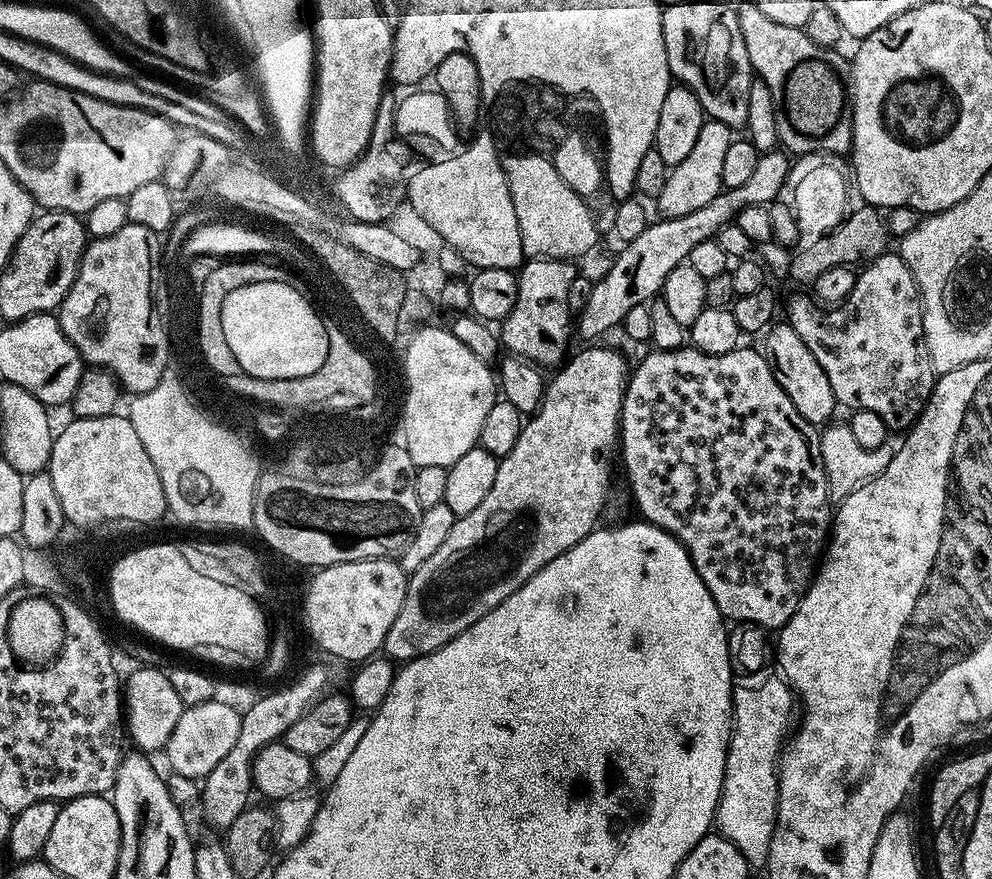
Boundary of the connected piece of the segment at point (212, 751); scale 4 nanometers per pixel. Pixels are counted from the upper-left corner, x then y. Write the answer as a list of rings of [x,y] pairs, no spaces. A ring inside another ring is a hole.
[[[214,699],[185,707],[164,747],[169,769],[182,774],[183,777],[194,777],[197,780],[208,776],[210,770],[217,766],[219,759],[237,742],[241,718],[239,709]]]

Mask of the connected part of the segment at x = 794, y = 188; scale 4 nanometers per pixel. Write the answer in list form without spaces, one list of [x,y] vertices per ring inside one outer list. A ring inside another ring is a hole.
[[[812,153],[797,157],[789,167],[785,185],[792,196],[792,208],[800,232],[795,244],[797,250],[811,247],[818,238],[835,229],[847,217],[848,188],[841,170],[833,160],[827,153]]]

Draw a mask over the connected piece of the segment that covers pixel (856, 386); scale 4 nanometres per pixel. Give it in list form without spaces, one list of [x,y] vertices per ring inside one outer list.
[[[885,251],[883,255],[871,261],[867,266],[861,267],[854,282],[854,290],[850,290],[850,294],[842,303],[825,310],[811,295],[796,296],[788,304],[786,320],[798,334],[798,338],[802,338],[802,342],[806,342],[806,350],[810,350],[810,354],[814,354],[814,358],[818,358],[818,366],[822,366],[822,370],[826,370],[826,378],[830,378],[830,390],[834,390],[837,405],[844,407],[845,404],[848,410],[858,408],[870,410],[874,414],[878,414],[878,418],[882,418],[882,422],[886,422],[889,430],[896,430],[896,428],[907,430],[924,413],[924,407],[928,405],[932,390],[936,386],[938,374],[932,365],[930,350],[926,346],[926,338],[924,337],[924,303],[920,301],[920,288],[916,285],[916,279],[910,266],[906,266],[906,262],[895,251]]]

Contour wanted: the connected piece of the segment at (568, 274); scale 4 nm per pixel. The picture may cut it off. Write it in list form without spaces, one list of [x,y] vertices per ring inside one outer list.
[[[525,259],[520,265],[514,310],[510,310],[498,328],[500,343],[511,355],[520,356],[544,370],[555,369],[564,363],[570,352],[568,335],[574,332],[574,312],[568,307],[570,282],[574,282],[578,274],[574,265],[571,259]]]

